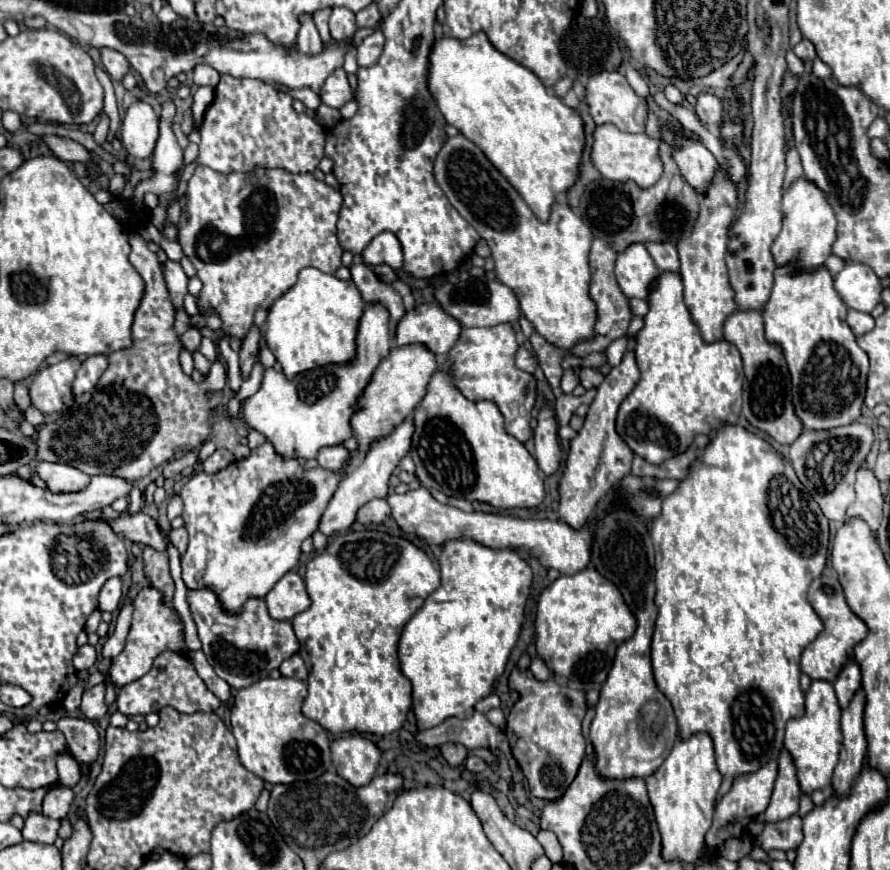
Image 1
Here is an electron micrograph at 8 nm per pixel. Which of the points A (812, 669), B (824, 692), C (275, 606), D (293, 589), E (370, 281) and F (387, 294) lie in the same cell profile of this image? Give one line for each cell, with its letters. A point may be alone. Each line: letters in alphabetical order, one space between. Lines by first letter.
A
B
C D
E F

